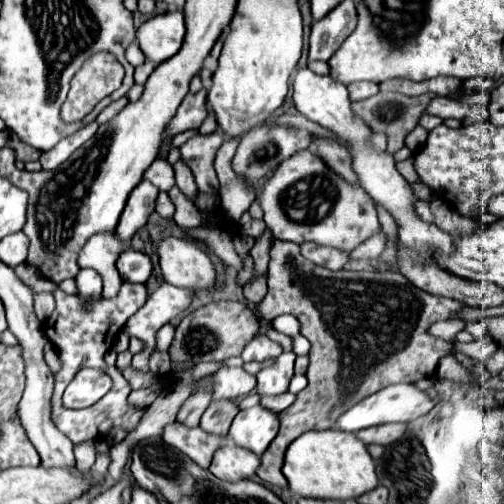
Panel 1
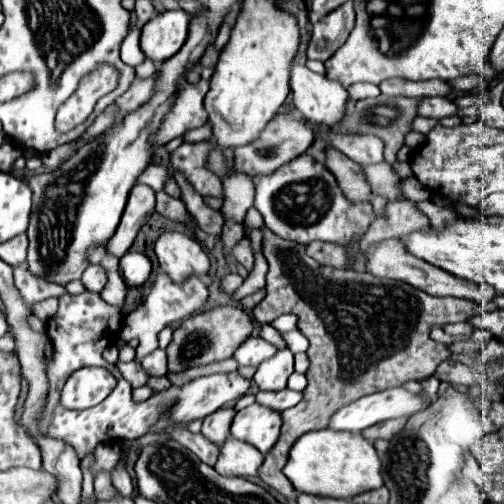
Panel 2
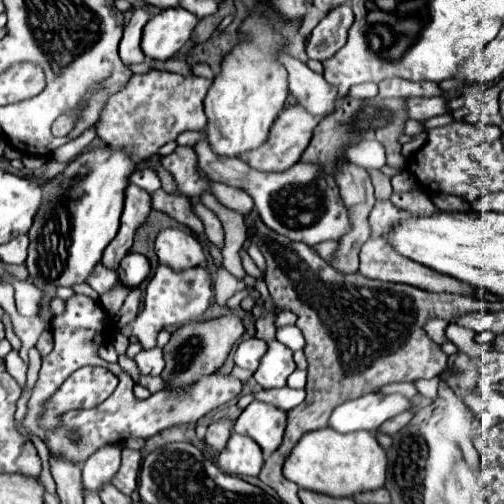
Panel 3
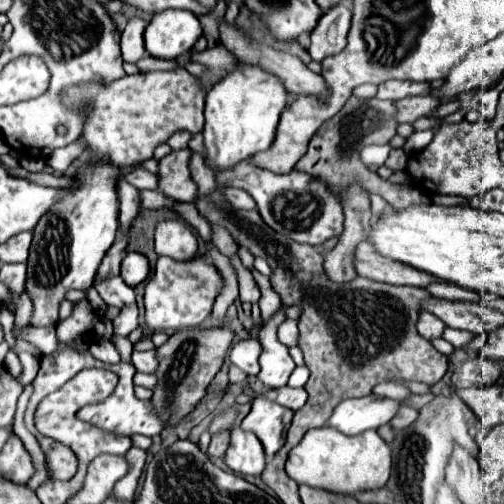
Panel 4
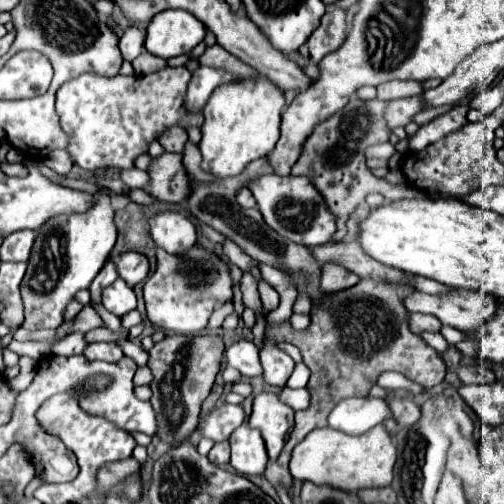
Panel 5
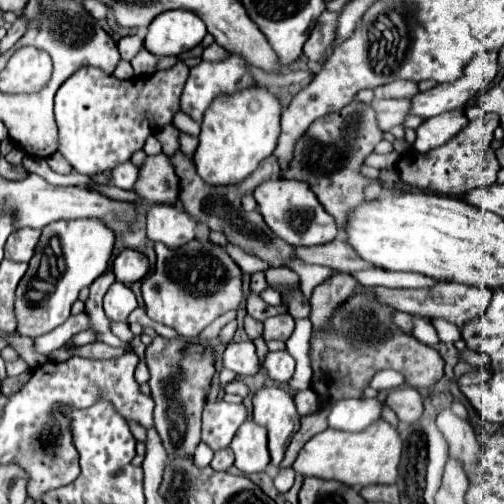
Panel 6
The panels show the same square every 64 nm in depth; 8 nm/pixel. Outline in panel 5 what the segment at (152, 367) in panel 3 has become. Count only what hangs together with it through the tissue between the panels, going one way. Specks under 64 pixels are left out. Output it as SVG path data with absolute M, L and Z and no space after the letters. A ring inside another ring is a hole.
M124 338L124 340L116 340L116 344L124 350L124 354L128 354L130 358L134 358L138 366L144 366L144 364L146 364L146 352L144 352L140 346L132 344L128 338Z

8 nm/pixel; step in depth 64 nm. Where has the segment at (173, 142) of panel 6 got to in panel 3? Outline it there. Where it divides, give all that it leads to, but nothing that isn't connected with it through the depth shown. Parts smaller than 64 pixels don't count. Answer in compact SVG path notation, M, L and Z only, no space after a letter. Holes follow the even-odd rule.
M186 131L177 136L176 143L178 146L193 146L198 140L204 138L205 134L202 132Z

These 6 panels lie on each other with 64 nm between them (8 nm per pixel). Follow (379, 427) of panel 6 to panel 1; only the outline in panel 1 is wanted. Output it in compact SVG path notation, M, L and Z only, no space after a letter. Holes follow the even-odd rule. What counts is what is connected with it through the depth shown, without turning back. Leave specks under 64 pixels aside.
M336 428L330 430L312 430L296 438L288 450L282 472L290 484L290 492L294 496L304 498L334 498L348 500L358 498L364 492L378 486L376 462L368 452L368 446L350 432L342 432Z

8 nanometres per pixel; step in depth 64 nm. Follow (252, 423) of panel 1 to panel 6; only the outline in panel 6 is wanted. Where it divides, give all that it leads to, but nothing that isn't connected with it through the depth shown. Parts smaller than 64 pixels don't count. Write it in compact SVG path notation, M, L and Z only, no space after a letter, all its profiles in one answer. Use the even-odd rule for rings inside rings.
M260 388L254 398L254 420L268 428L270 464L280 468L288 440L300 428L300 414L296 410L292 394L282 388Z

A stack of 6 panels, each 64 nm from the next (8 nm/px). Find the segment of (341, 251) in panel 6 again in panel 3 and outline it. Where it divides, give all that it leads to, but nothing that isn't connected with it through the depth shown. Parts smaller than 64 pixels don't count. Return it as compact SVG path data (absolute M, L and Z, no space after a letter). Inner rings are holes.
M368 240L362 250L360 250L360 270L358 270L362 276L366 278L372 278L372 280L384 280L384 282L400 282L400 284L408 284L408 286L416 286L416 288L422 288L422 290L428 290L428 292L450 292L450 294L472 294L472 292L478 292L474 290L472 286L468 284L462 284L460 280L456 278L450 278L450 276L444 276L444 274L438 274L430 268L422 268L420 264L396 254L384 240Z

